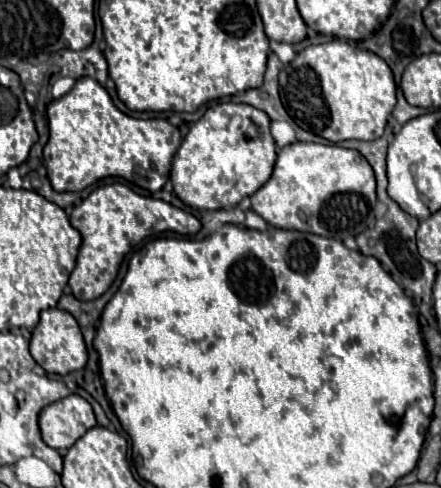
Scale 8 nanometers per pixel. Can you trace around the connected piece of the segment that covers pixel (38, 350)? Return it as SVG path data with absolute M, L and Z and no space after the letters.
M48 308L40 312L40 322L32 332L30 354L38 366L42 366L48 374L68 374L74 370L82 370L86 366L86 344L74 316L60 308Z

